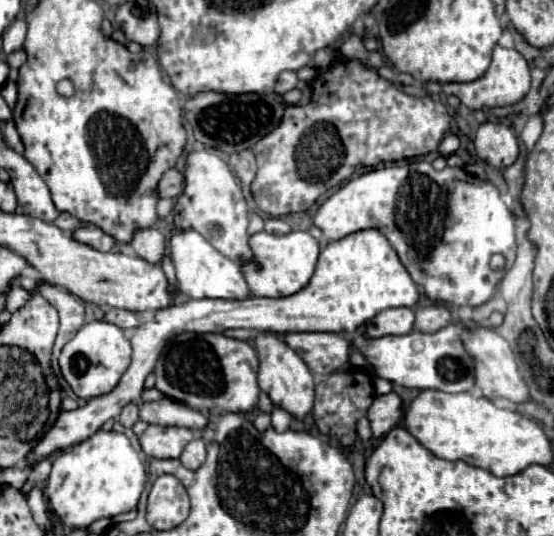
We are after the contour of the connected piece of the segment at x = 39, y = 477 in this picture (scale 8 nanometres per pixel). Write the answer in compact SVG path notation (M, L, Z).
M42 460L42 462L38 462L38 464L34 466L34 470L32 470L32 474L30 474L28 482L26 482L26 486L22 488L22 492L26 494L30 488L44 484L46 478L48 478L48 474L50 474L50 468L52 468L52 462L50 462L50 460Z

